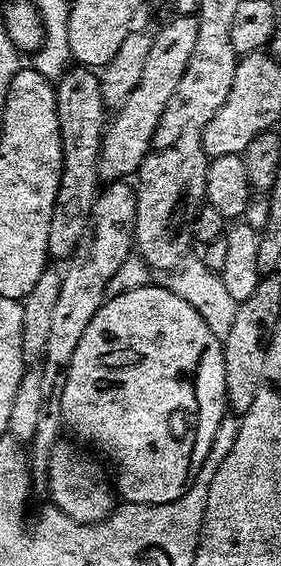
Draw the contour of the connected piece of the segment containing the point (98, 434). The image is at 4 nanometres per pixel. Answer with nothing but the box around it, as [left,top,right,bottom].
[62,284,226,504]

